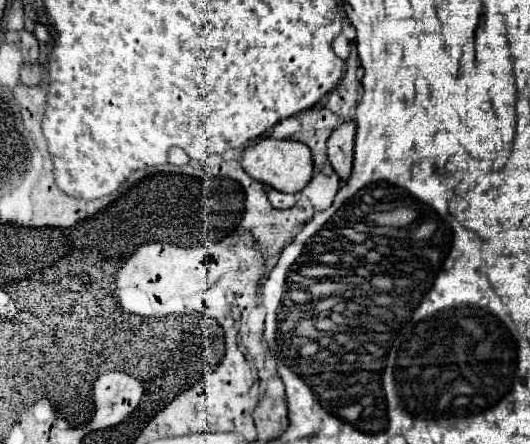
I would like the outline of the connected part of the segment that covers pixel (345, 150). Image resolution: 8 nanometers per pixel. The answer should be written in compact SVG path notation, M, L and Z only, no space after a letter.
M355 122L339 124L327 140L329 162L341 180L347 180L351 176L353 146L355 146Z

